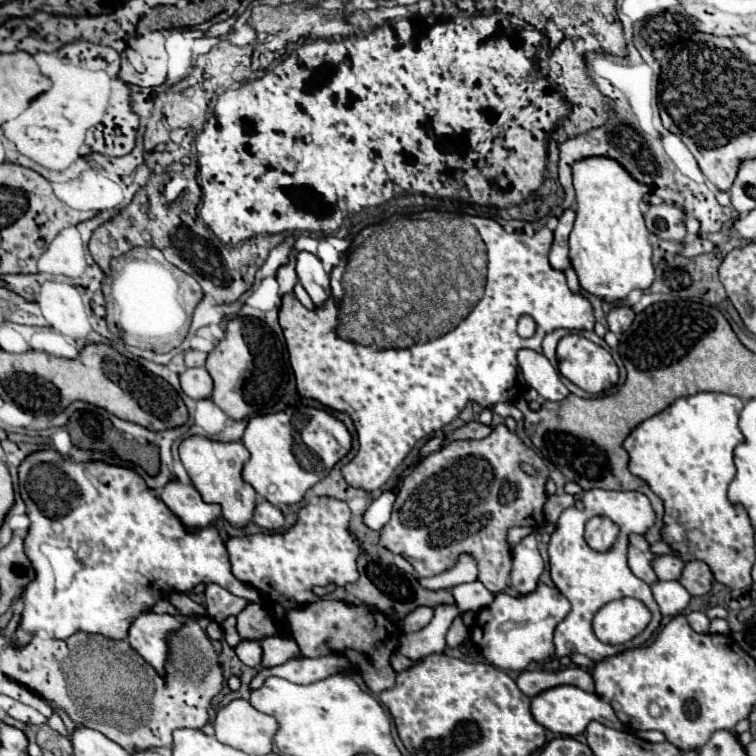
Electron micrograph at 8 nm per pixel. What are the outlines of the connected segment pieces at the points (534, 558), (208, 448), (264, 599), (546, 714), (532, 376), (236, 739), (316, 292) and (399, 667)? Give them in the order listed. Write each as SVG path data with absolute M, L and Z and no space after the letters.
M531 533L523 537L513 549L513 569L509 585L519 595L527 595L529 591L535 589L541 573L543 573L543 559L537 551L537 537Z
M193 435L183 439L179 445L179 457L183 467L187 469L193 485L201 493L201 497L207 503L219 503L223 509L223 517L237 527L243 527L251 521L253 507L257 503L257 493L249 483L243 483L241 479L241 469L245 461L249 459L249 451L241 441L231 441L231 443L221 443L213 441L201 435Z
M309 503L305 505L293 527L283 533L255 533L231 537L227 551L233 565L233 575L251 585L261 595L261 605L275 623L287 623L287 613L319 601L313 593L315 585L347 585L359 577L355 559L357 543L349 531L347 503Z
M557 685L557 687L551 687L551 689L535 695L531 699L531 715L545 729L549 729L553 733L559 733L559 735L569 735L569 737L575 737L575 735L583 733L585 727L589 725L589 721L599 721L607 727L623 729L623 723L615 717L609 703L605 703L595 693L585 693L583 689L579 689L575 685Z
M521 349L517 353L519 367L529 387L533 387L547 401L561 401L569 395L569 389L561 383L559 371L549 363L543 353Z
M233 699L215 715L215 737L249 755L271 753L277 721L265 713L259 713L249 701Z
M307 251L297 253L297 277L315 305L323 305L325 299L331 295L329 273L323 269L317 255Z
M395 653L395 655L391 657L391 665L395 667L395 671L403 671L403 669L409 669L409 667L413 667L415 663L419 663L419 661L413 661L413 659L409 659L409 657L401 655L401 653Z

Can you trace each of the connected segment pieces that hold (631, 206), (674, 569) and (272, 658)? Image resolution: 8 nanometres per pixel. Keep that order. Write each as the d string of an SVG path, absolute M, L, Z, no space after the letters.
M605 155L585 157L575 161L573 185L577 193L577 203L575 203L577 219L569 235L569 249L571 249L571 263L579 275L583 291L599 295L601 299L607 301L623 301L629 295L629 291L647 289L653 283L653 265L651 265L649 231L645 227L645 219L639 205L649 187L637 181L619 161Z
M655 555L651 561L653 571L663 581L677 581L683 569L683 561L675 555Z
M271 635L271 637L263 637L259 641L261 649L263 649L263 657L261 657L261 665L259 669L269 669L269 667L277 667L277 665L283 665L291 659L297 659L301 657L301 651L299 651L299 645L297 641L289 635L289 637L283 637L283 635Z

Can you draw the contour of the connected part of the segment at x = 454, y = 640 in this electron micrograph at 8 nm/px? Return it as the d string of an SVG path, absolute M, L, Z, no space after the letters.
M455 619L453 625L451 625L451 629L449 629L449 633L447 633L447 645L449 645L449 647L457 647L457 645L461 645L467 637L469 637L469 629L463 625L461 619Z

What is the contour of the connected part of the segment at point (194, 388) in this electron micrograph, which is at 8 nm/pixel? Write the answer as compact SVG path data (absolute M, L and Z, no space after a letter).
M191 367L185 369L181 375L181 389L185 391L185 395L189 395L191 399L207 399L211 397L213 391L213 381L211 375L207 373L205 367Z

